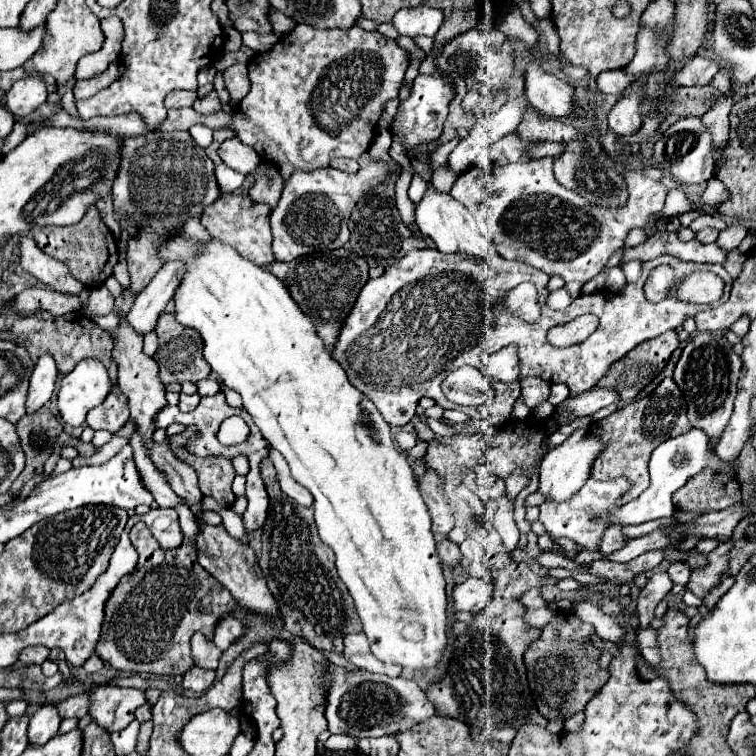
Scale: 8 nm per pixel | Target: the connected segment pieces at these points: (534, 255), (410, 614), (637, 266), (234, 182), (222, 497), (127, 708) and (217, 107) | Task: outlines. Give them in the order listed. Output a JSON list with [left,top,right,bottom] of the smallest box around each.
[[451,153,669,283],[157,231,447,669],[621,260,641,282],[215,163,245,195],[173,427,235,507],[89,685,145,733],[193,90,222,115]]

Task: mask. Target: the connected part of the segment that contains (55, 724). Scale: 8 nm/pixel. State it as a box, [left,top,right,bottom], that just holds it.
[29,705,61,745]

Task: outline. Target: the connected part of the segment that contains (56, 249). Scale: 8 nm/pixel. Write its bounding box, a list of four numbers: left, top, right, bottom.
[31,205,119,287]

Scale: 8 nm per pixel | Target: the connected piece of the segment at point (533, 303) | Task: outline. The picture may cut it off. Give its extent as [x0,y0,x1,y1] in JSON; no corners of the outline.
[501,282,539,319]

